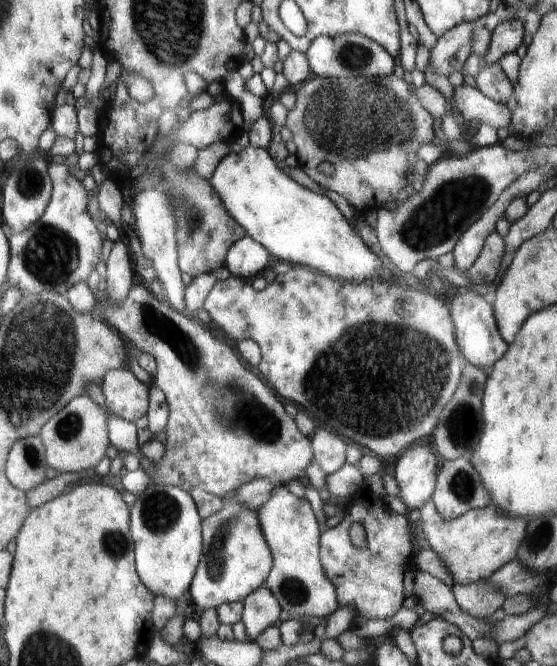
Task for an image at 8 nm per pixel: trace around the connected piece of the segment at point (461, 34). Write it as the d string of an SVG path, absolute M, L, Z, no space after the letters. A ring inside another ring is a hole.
M474 21L463 22L437 38L436 46L430 50L430 65L438 74L448 77L450 72L462 70L472 53L472 30Z

